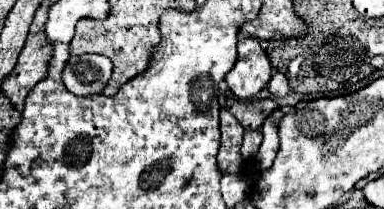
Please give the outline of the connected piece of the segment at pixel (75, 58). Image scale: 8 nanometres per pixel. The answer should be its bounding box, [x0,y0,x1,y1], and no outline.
[63,55,111,95]

